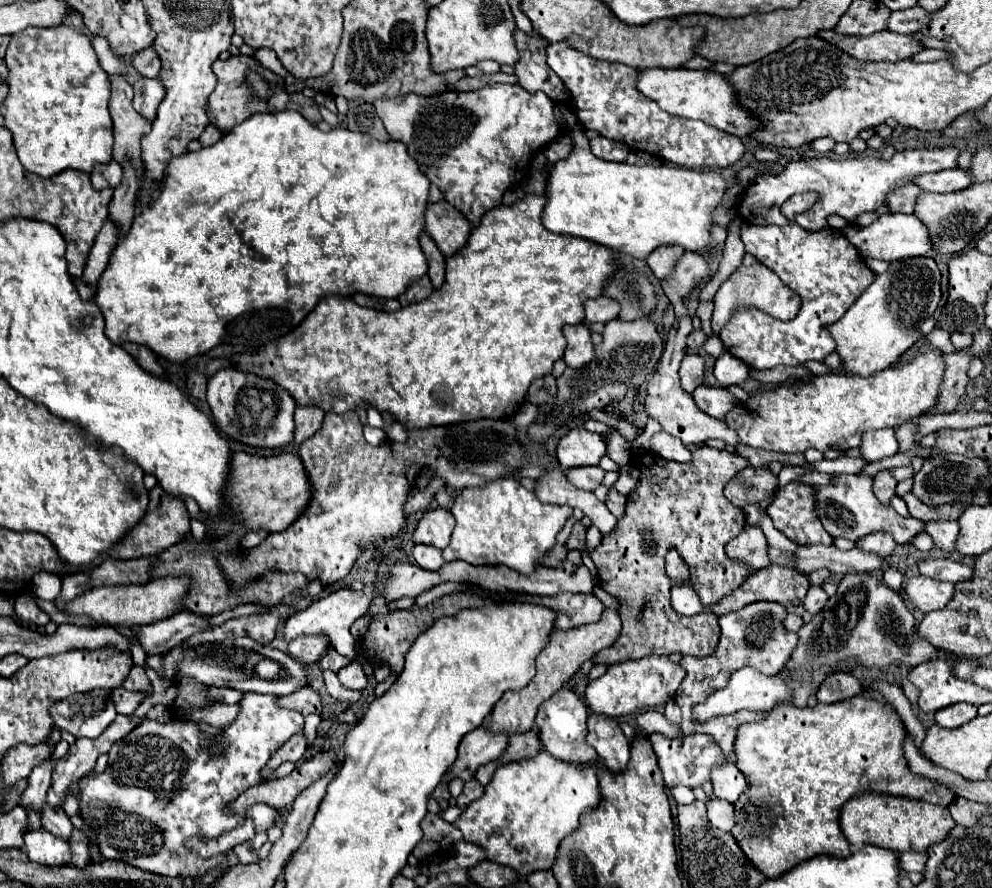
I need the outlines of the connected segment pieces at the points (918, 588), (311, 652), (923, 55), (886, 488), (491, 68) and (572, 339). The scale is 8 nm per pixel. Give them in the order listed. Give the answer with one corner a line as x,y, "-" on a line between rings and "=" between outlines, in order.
915,575
907,581
905,593
907,597
917,605
919,611
929,613
929,611
937,611
943,609
951,597
953,597
955,585
953,583
945,583
945,581
935,581
923,575
=
301,635
289,641
289,655
299,663
313,663
317,661
329,647
329,639
325,635
=
925,49
925,51
919,51
917,55
913,55
911,61
923,63
923,61
939,61
943,57
945,57
945,51
941,51
941,49
=
885,469
885,471
879,471
875,477
873,477
873,493
875,497
889,505
889,499
895,495
895,487
897,487
897,481
895,477
891,475
891,469
=
481,61
481,63
465,69
465,73
469,77
477,77
477,75
485,75
485,73
497,73
497,71
499,71
499,65
493,61
=
565,325
563,335
567,339
567,349
565,349
565,363
569,367
583,367
585,363
593,361
593,341
591,341
591,331
585,325

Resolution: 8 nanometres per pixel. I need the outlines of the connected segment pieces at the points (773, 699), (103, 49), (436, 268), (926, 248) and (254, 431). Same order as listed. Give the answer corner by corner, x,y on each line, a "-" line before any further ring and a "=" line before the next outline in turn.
743,667
739,671
733,673
729,685
721,691
715,691
705,703
699,703
697,709
693,709
693,715
697,721
707,721
707,719
713,719
713,717
719,717
719,715
731,715
735,711
741,711
741,709
747,709
747,711
771,711
773,705
785,701
791,697
791,691
785,687
783,683
783,677
767,677
767,675
761,675
757,671
753,671
751,667
=
93,37
93,47
95,47
95,53
97,53
99,63
103,65
103,71
105,71
105,73
109,73
109,75
123,75
123,73
127,71
129,65
127,65
121,57
113,55
113,51
111,51
107,39
=
421,233
419,241
421,241
421,249
423,249
425,257
427,257
427,265
429,265
427,275
429,275
431,283
433,283
433,287
437,289
437,287
443,285
443,279
445,279
445,257
441,255
435,241
427,233
=
883,213
867,227
847,225
841,231
847,237
847,241
857,247
863,259
871,257
871,259
881,259
881,261
891,263
895,259
905,259
905,257
915,257
915,255
935,255
931,241
929,241
929,233
925,231
925,225
919,223
915,215
=
223,369
207,381
207,403
217,427
235,441
261,449
277,449
293,441
295,403
291,395
271,379
261,379
237,369

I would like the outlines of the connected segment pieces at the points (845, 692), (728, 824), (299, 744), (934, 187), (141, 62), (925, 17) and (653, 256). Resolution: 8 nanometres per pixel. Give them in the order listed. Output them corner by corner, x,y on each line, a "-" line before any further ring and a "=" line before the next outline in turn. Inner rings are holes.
833,673
817,691
817,699
819,703
831,705
831,703
839,703
859,695
861,689
863,689
861,683
851,673
=
711,799
707,801
707,819
719,827
721,831
731,831
735,819
733,819
733,805
725,799
=
297,733
297,735
293,735
289,741
285,741
285,743
277,749
277,753
271,755
269,763
267,763
267,765
263,767
263,771
261,771
261,779
267,781
281,763
285,763
285,761
299,761
303,755
305,755
305,739
303,739
301,733
=
947,169
947,171
937,171
937,173
927,173
921,175
917,179
913,179
913,183
929,193
947,193
947,191
959,191
965,189
967,185
971,185
971,177
967,171
961,169
=
149,47
149,49
145,49
145,51
139,51
139,53
133,57
131,65
135,67
135,71
137,71
139,75
153,79
153,77
159,73
161,61
157,59
157,53
=
915,5
911,9
903,9
903,11
891,11
889,19
887,19
887,29
893,33
913,33
913,31
921,31
923,25
929,23
929,13
=
657,247
657,251
649,253
647,257
647,265
651,267
651,271
655,273
655,277
665,279
667,275
671,275
673,271
673,263
683,255
683,247

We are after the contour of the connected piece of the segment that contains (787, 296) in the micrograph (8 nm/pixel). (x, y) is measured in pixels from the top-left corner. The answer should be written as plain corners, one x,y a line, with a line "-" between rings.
745,253
741,265
729,275
729,279
719,287
717,295
715,295
715,311
713,311
713,333
717,335
723,327
725,321
729,321
729,315
733,311
737,311
737,307
757,307
761,311
765,311
767,315
781,319
781,321
789,321
797,315
799,311
799,297
781,283
781,279
777,279
777,275
767,269
761,261
757,261
753,255

